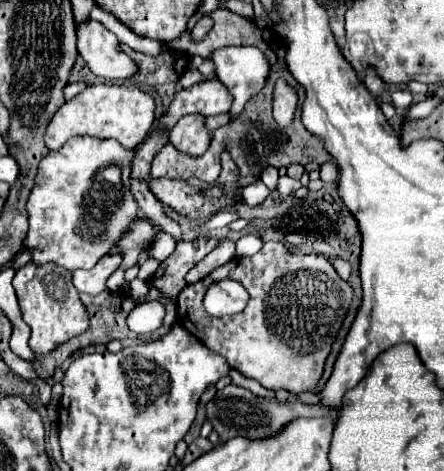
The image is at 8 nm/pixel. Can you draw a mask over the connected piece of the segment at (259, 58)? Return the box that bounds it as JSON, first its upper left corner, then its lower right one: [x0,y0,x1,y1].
[212,46,270,118]

